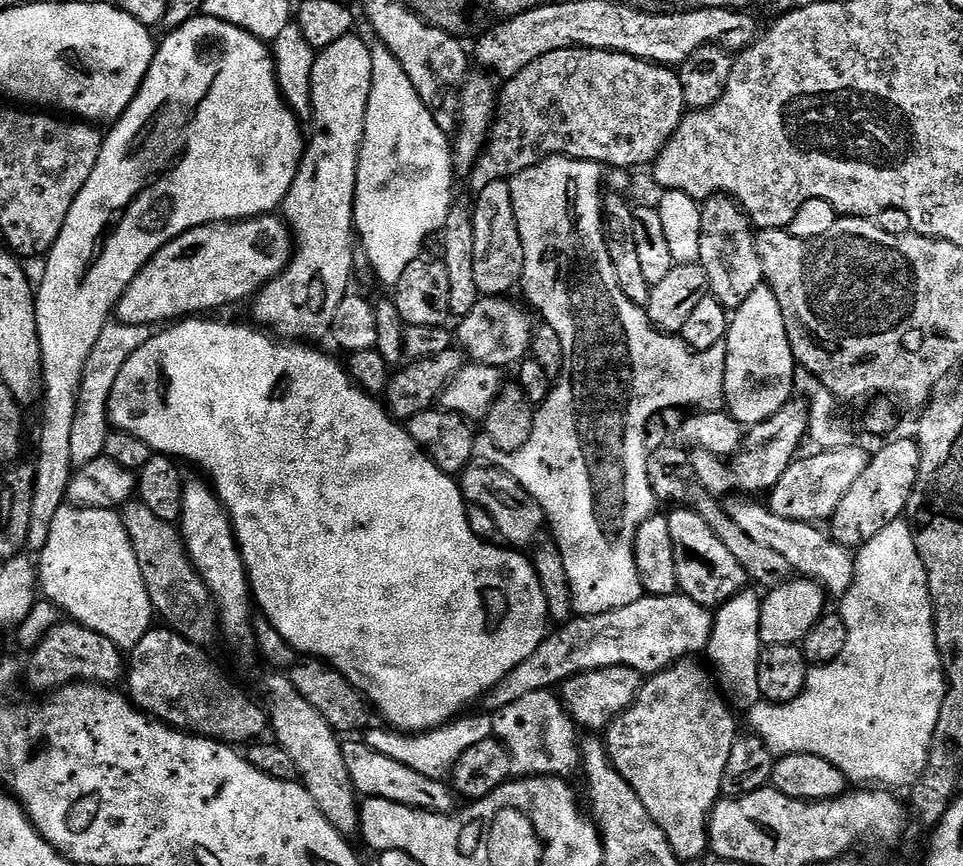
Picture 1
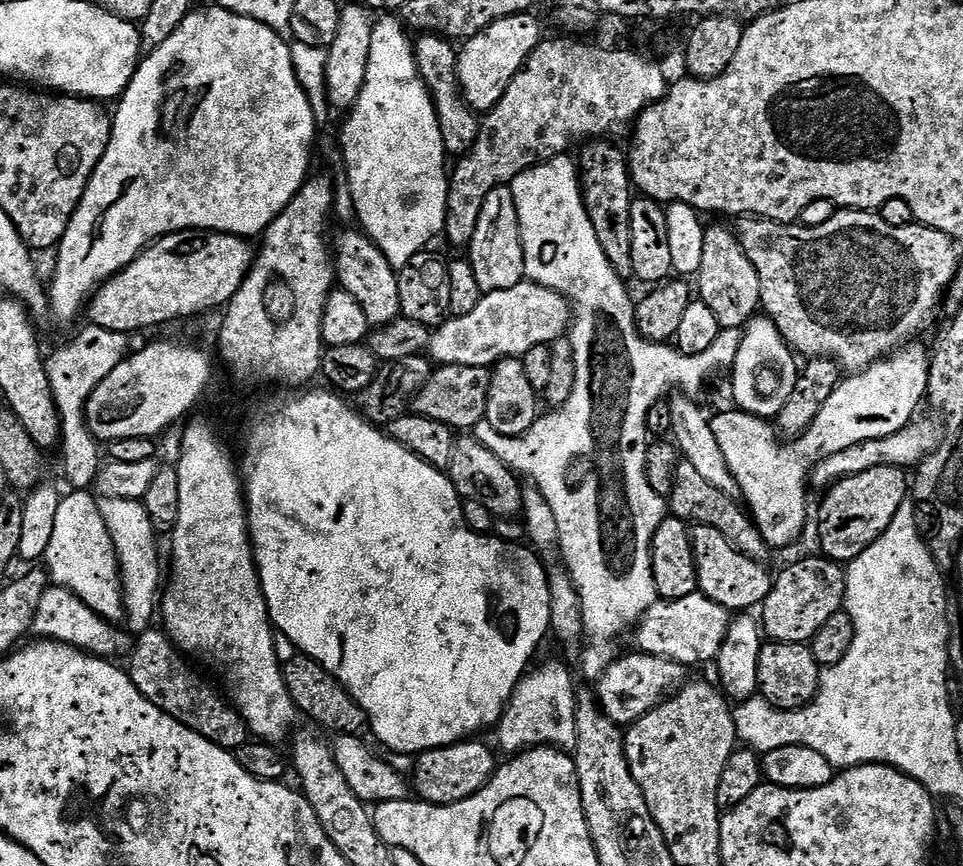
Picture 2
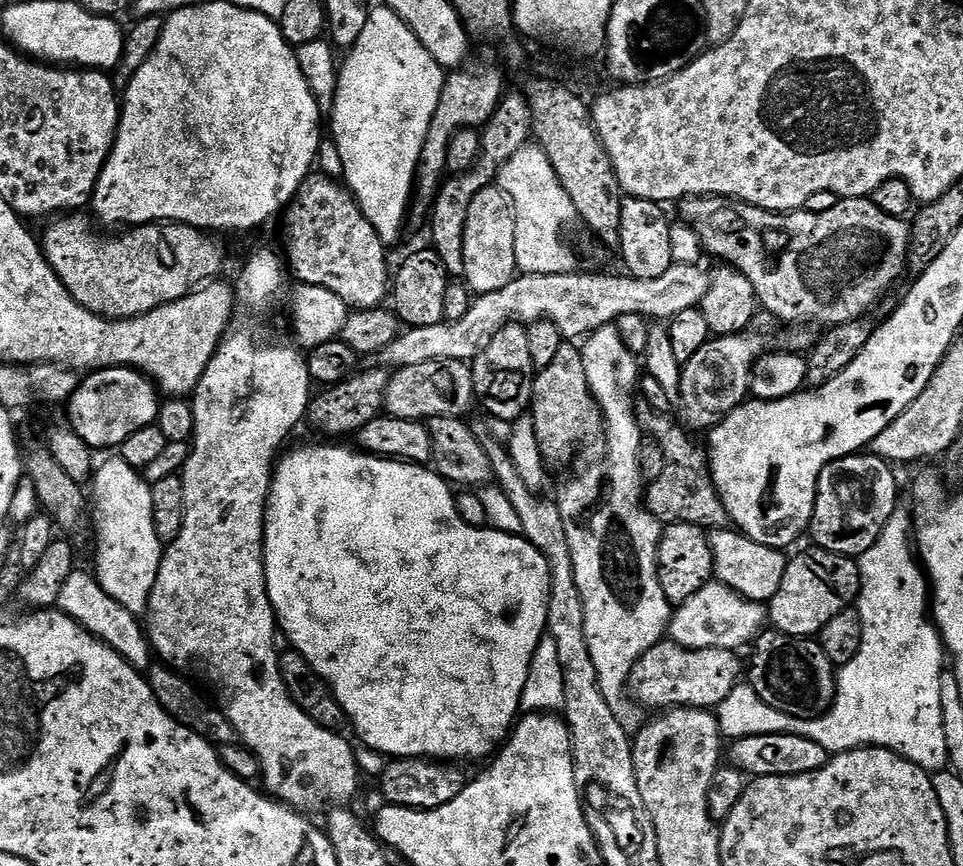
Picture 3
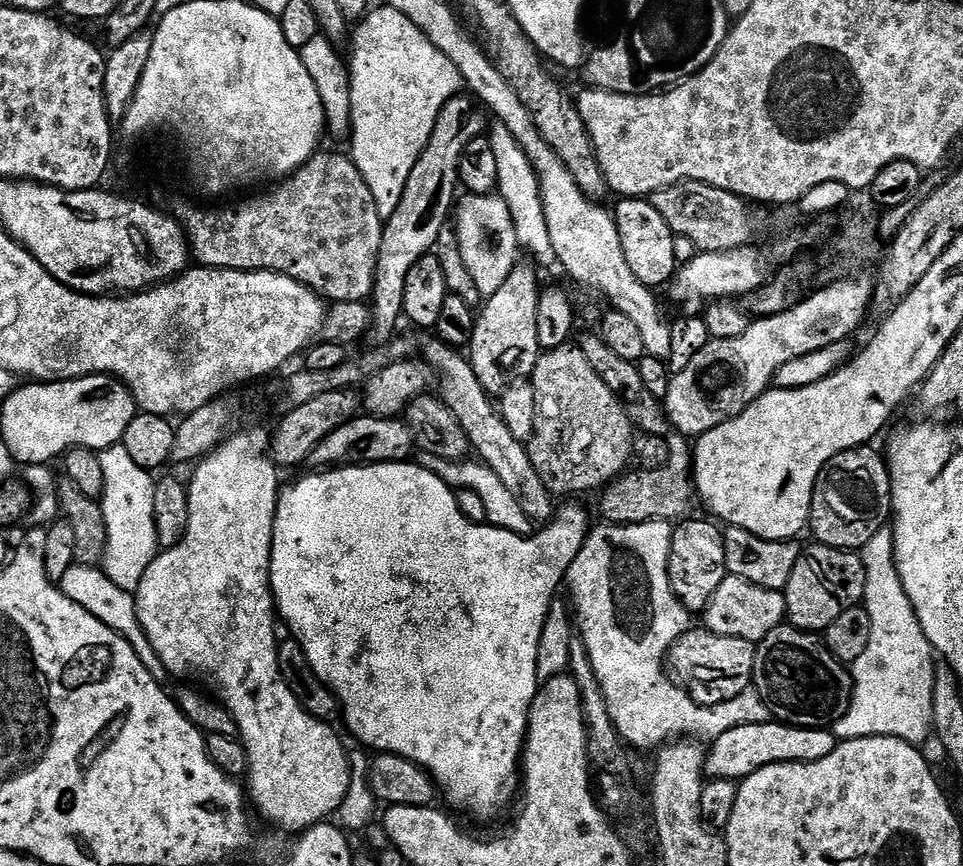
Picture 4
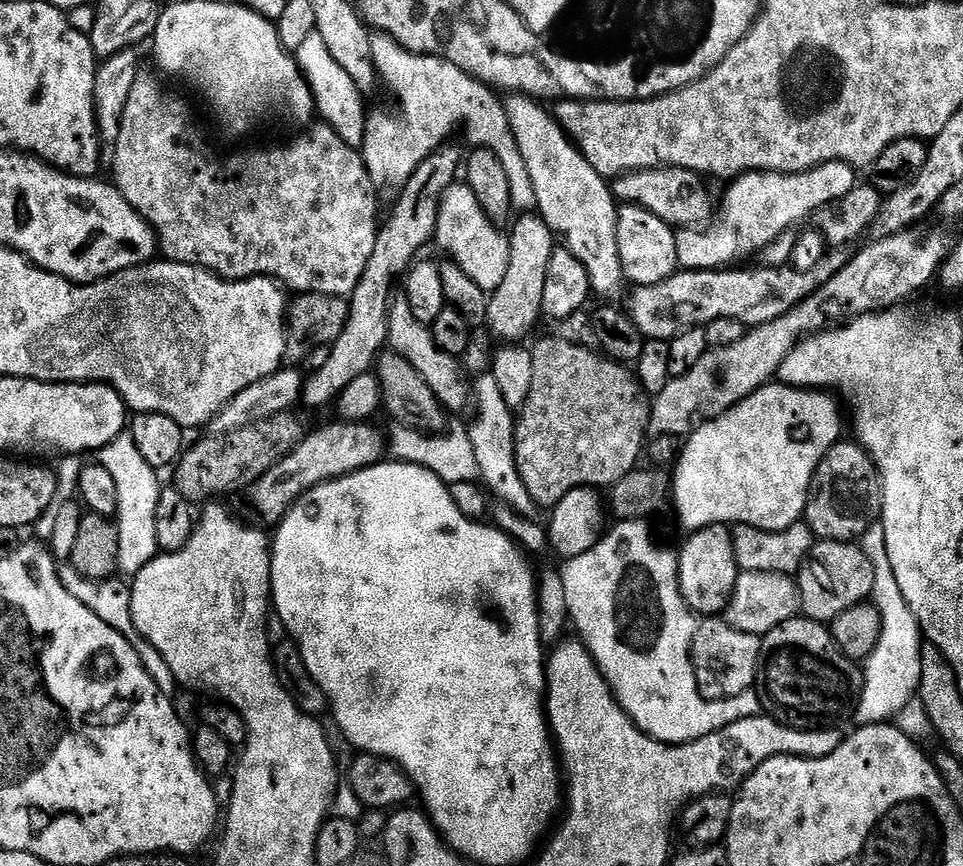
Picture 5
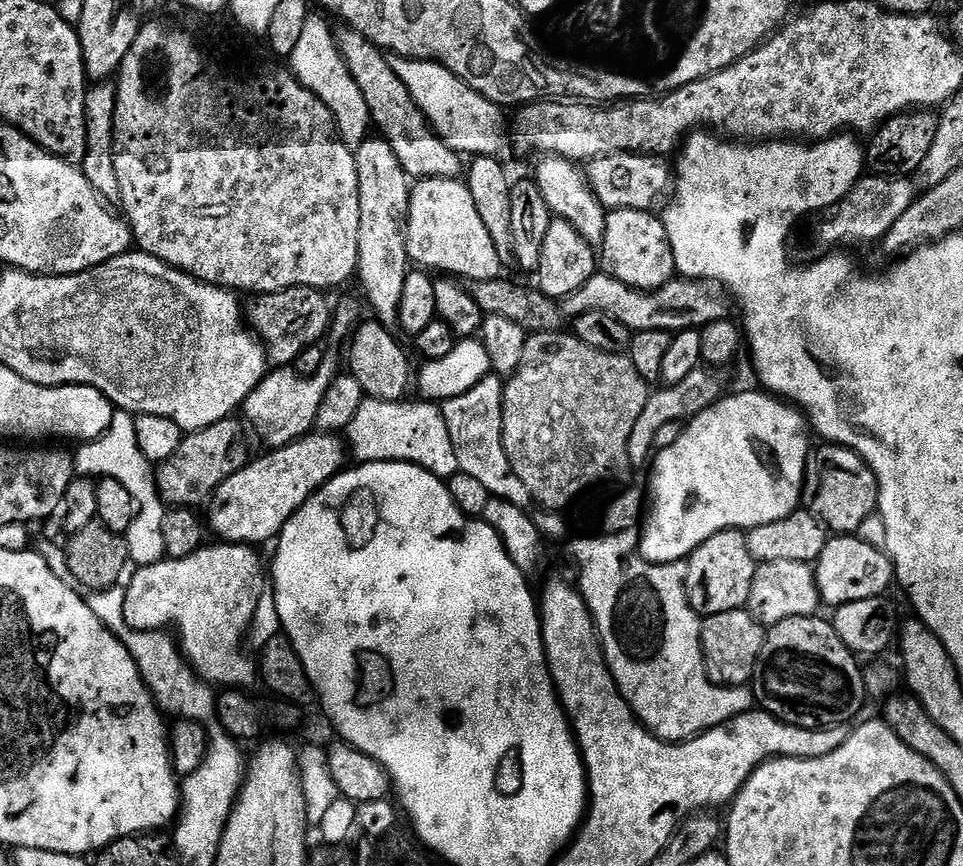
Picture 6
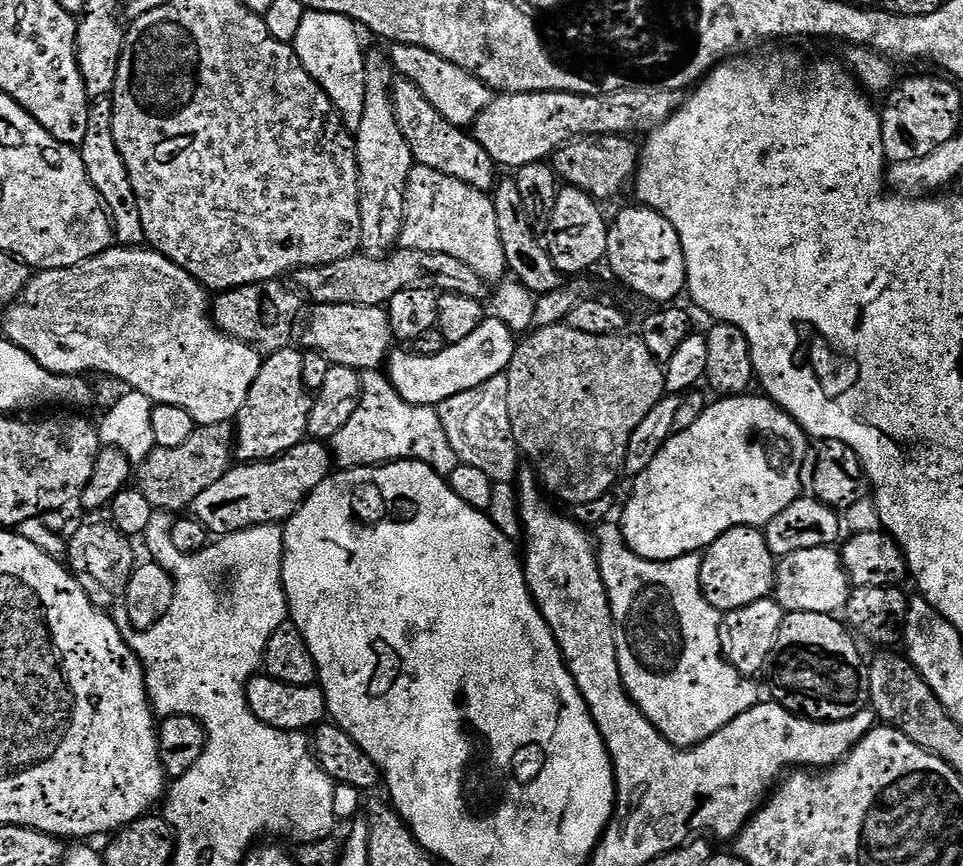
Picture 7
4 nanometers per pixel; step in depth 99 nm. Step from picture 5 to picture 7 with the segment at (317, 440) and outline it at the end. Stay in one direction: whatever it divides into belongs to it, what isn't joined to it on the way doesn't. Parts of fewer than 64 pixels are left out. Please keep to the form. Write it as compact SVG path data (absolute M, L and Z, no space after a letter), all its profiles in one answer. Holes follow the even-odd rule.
M301 442L272 460L237 463L229 467L224 476L214 482L214 486L206 486L206 490L202 490L198 498L194 498L192 505L186 509L187 515L192 515L206 531L213 532L212 536L216 538L263 524L279 525L295 514L305 498L329 476L328 464L330 465L329 449L320 442Z

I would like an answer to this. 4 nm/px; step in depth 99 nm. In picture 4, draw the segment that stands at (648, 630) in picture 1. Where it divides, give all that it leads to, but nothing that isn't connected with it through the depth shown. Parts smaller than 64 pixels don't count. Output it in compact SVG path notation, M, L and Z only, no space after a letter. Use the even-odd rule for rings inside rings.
M728 576L714 590L714 598L704 607L703 627L714 634L722 634L726 638L742 638L751 644L759 644L770 630L781 627L785 623L788 611L783 592L775 592L762 586L754 586L754 582L746 582L746 578Z

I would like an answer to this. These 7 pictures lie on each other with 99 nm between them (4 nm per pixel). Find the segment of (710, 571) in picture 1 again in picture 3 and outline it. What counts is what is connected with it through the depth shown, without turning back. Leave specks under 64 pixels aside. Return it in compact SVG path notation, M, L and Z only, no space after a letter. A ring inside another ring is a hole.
M731 527L711 529L708 541L712 555L712 574L719 583L756 604L767 605L774 594L778 594L778 586L782 586L782 577L786 574L789 561L781 549L762 546L762 542L754 542L743 532Z

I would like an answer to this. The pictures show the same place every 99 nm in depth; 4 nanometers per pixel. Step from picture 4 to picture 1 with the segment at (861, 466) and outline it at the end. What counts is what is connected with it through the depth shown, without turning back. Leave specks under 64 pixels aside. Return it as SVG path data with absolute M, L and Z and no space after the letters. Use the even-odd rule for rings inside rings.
M915 439L896 440L893 444L888 444L885 448L880 448L869 459L866 470L862 470L862 478L854 482L846 498L842 500L836 513L830 521L830 535L832 539L837 540L843 548L849 550L859 549L874 534L882 534L890 522L901 519L905 515L904 511L909 510L911 505L912 492L915 490L915 484L919 478L920 452Z

